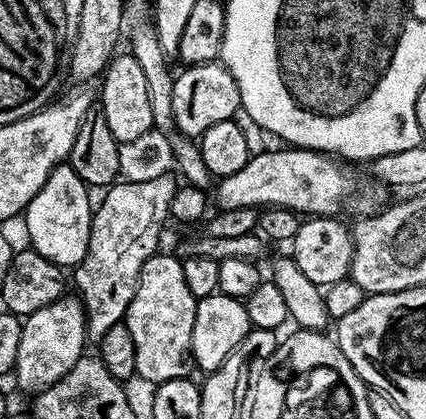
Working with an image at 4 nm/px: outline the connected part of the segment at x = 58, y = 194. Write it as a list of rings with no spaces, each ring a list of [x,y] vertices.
[[[69,163],[57,165],[25,210],[30,248],[60,267],[74,267],[82,263],[89,251],[93,212],[91,193],[92,190],[77,175],[77,171],[73,171]]]

